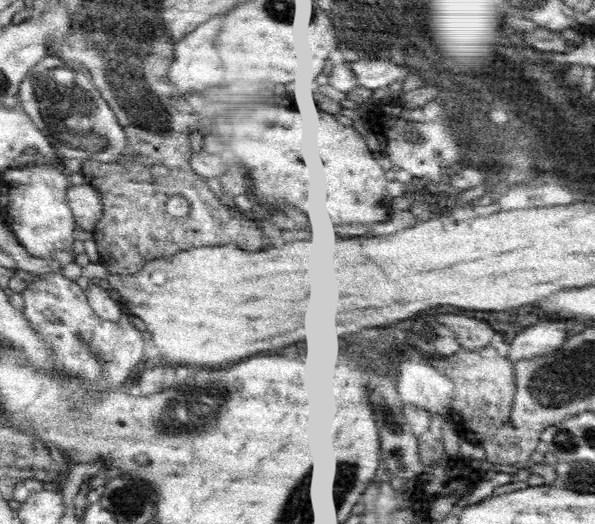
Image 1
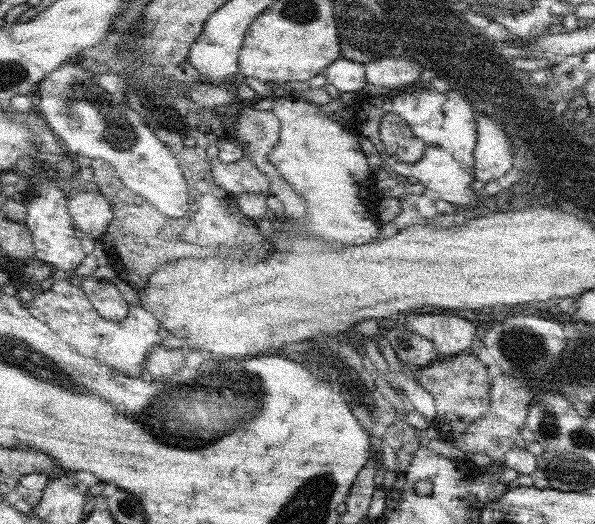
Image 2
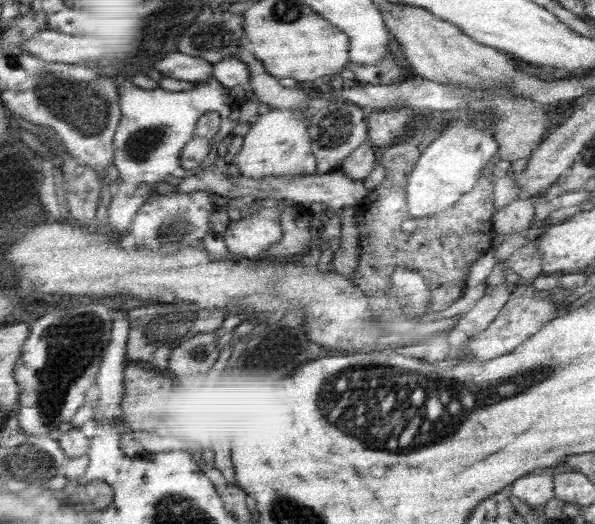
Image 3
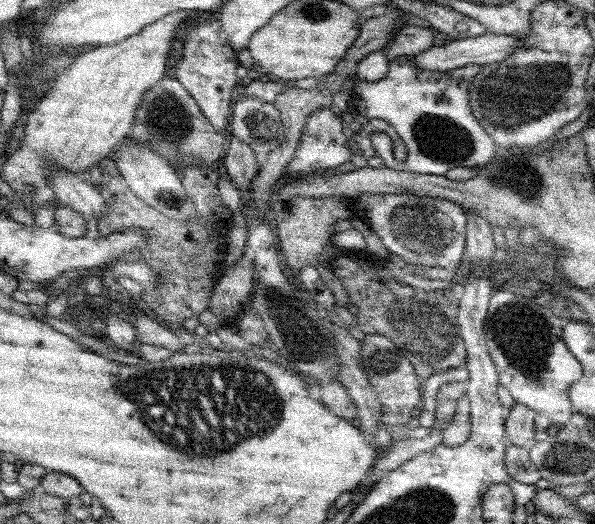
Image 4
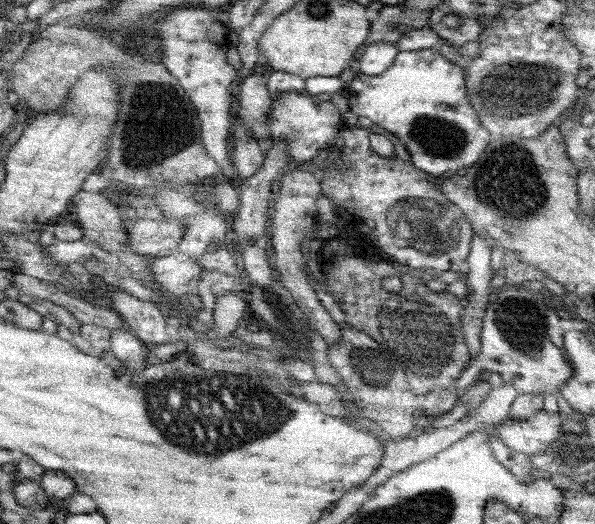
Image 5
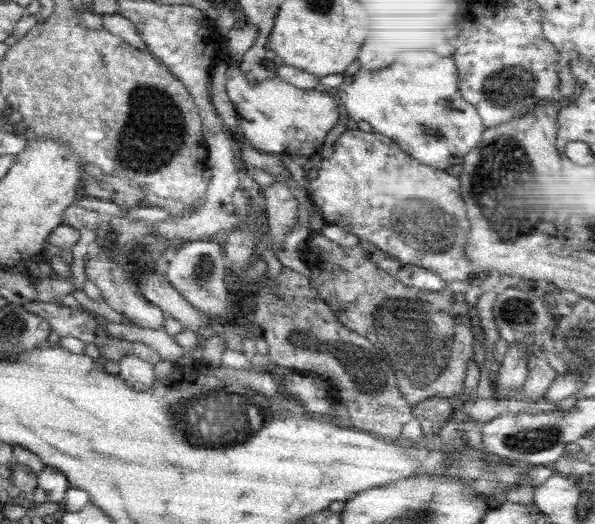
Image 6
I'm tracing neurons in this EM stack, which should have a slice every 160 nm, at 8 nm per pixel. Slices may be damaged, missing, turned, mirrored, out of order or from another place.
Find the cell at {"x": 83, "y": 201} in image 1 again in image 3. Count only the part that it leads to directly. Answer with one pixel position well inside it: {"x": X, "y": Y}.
{"x": 518, "y": 215}

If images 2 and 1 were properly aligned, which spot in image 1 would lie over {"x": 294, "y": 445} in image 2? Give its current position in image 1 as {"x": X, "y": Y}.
{"x": 284, "y": 445}

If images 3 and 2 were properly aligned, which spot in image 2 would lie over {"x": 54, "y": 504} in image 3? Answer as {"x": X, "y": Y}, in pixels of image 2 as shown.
{"x": 540, "y": 504}

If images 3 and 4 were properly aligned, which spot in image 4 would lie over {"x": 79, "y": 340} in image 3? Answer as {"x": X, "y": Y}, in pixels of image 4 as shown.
{"x": 515, "y": 340}

